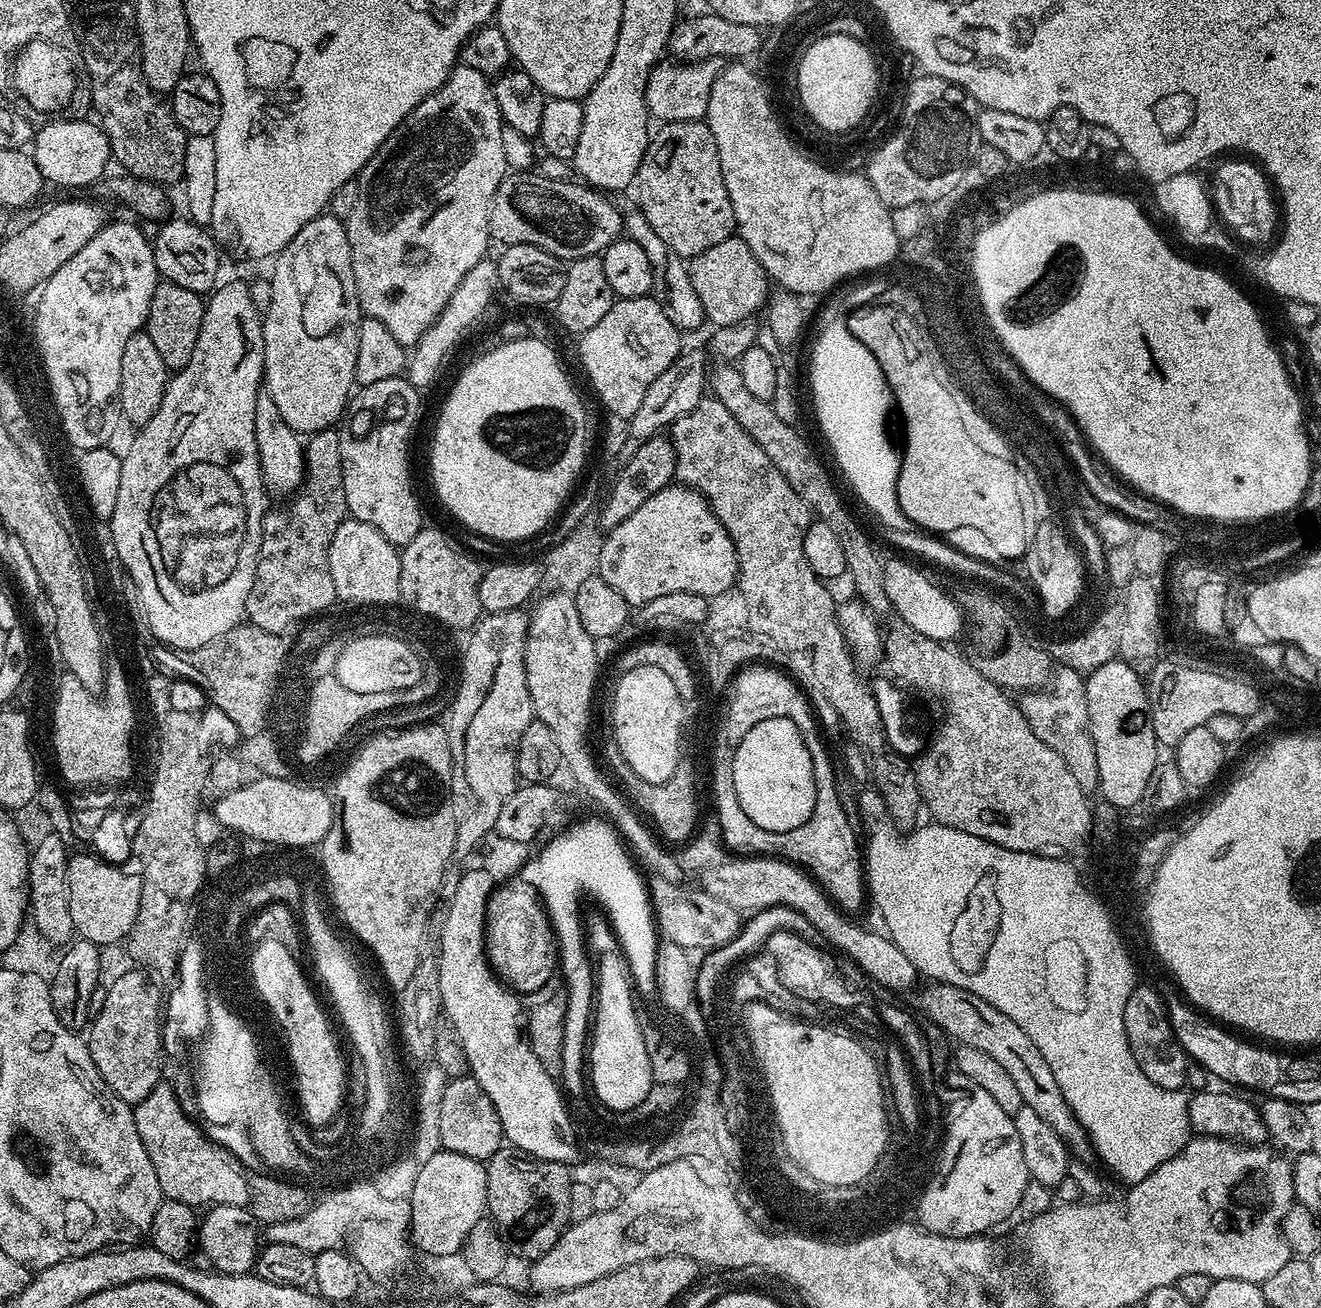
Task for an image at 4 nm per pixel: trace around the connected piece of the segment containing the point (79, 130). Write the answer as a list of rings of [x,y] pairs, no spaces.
[[[84,118],[79,120],[59,119],[49,121],[39,127],[32,140],[32,157],[41,172],[43,181],[46,181],[49,185],[52,183],[64,188],[80,188],[93,185],[105,175],[106,164],[110,162],[111,153],[108,139],[99,125],[94,122],[92,124],[90,120]]]

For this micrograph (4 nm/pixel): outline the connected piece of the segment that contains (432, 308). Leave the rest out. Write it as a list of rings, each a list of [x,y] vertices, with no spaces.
[[[457,63],[442,87],[393,130],[360,171],[358,202],[346,218],[360,310],[367,319],[382,322],[400,344],[418,343],[458,290],[458,282],[489,255],[490,210],[498,186],[510,171],[502,150],[504,125],[489,77]]]

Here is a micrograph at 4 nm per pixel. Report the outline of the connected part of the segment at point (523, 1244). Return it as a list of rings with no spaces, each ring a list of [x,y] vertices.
[[[501,1150],[486,1162],[486,1198],[487,1215],[496,1221],[500,1229],[500,1237],[508,1246],[513,1257],[521,1256],[525,1262],[531,1262],[546,1254],[558,1242],[558,1238],[567,1230],[571,1221],[570,1190],[574,1176],[570,1173],[569,1165],[536,1160],[534,1157],[521,1154],[515,1150]]]

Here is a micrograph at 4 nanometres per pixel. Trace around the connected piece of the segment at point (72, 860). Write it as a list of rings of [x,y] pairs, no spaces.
[[[96,854],[68,857],[68,893],[70,894],[70,918],[75,935],[101,946],[120,944],[130,933],[136,910],[137,882],[119,868],[104,867],[104,858]]]

